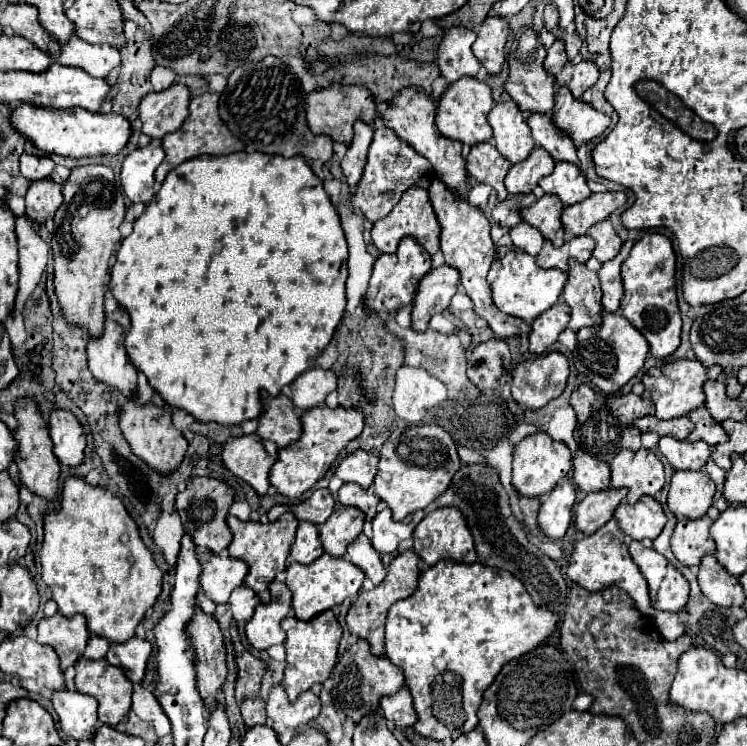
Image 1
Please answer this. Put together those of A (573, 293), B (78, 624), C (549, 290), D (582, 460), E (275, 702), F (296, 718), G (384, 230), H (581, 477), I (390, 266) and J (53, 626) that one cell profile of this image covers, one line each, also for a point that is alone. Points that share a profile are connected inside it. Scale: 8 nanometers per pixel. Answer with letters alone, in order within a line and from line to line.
A
B J
C
D H
E F
G
I

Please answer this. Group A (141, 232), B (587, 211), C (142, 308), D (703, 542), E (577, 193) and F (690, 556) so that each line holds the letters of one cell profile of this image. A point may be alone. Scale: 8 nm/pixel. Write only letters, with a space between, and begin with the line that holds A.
A C
B
D F
E

